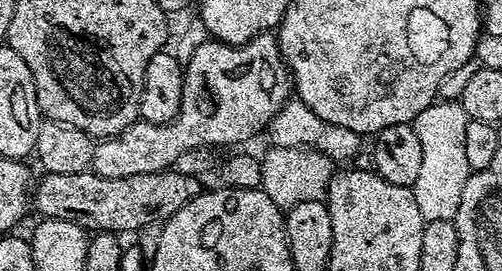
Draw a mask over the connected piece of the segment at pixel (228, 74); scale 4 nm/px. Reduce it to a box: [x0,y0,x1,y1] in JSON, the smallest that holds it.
[90,33,292,178]

